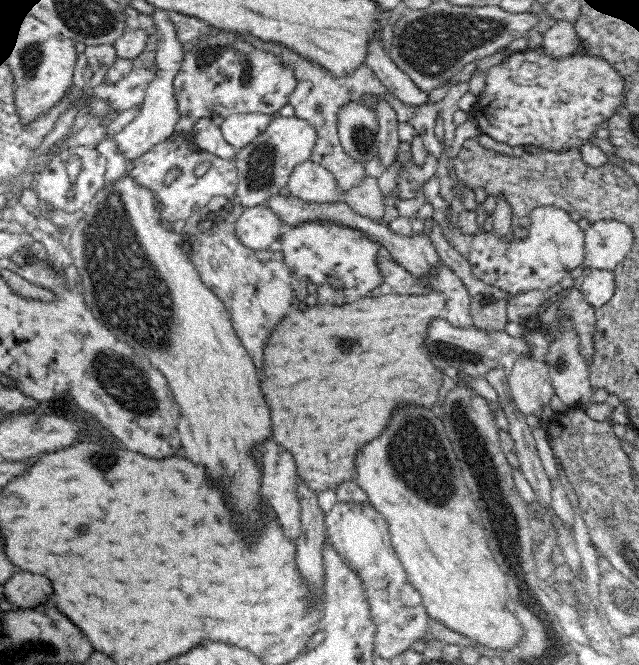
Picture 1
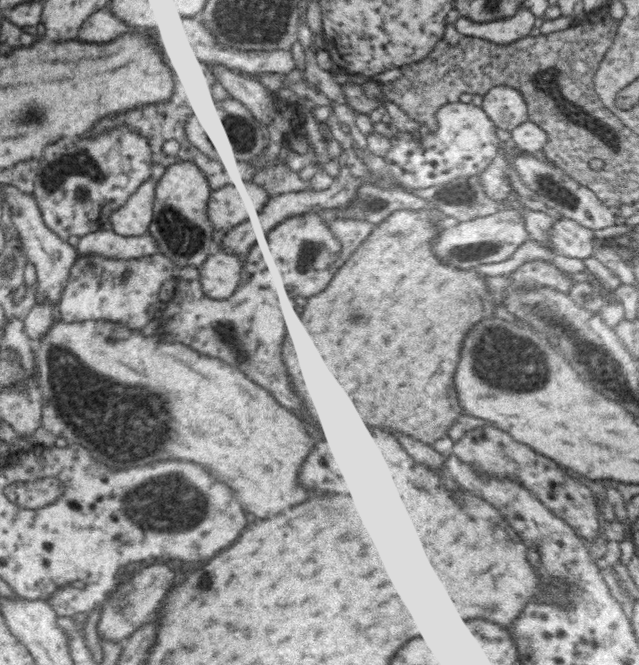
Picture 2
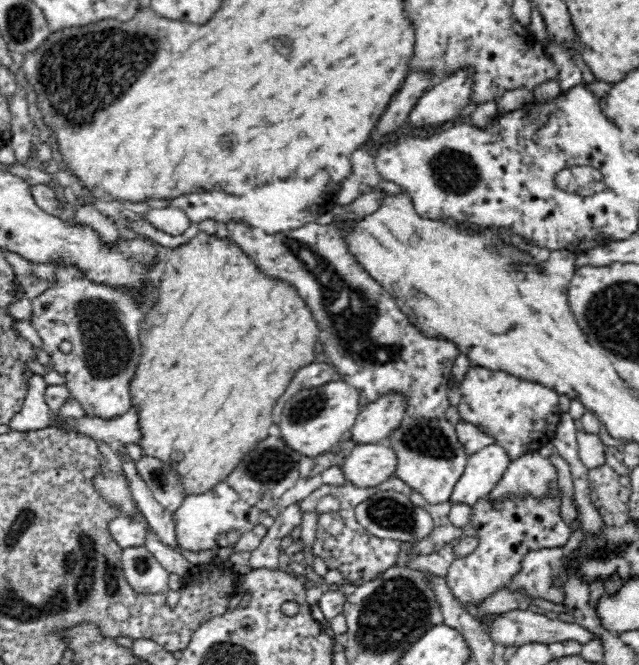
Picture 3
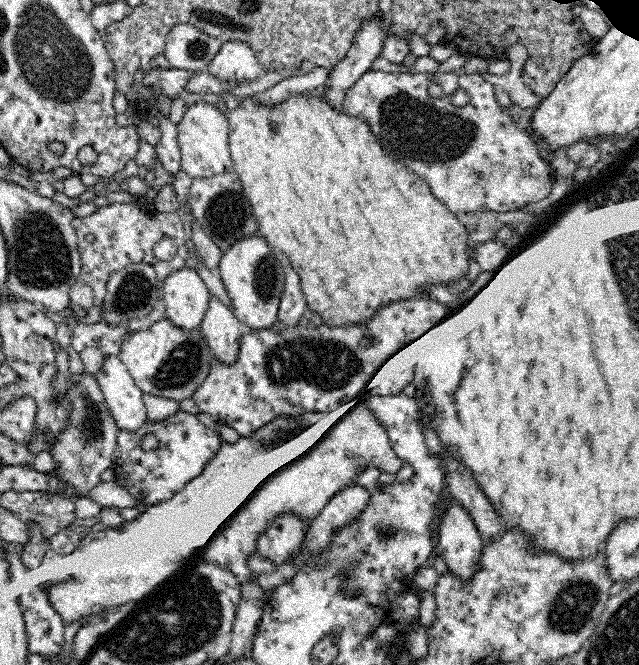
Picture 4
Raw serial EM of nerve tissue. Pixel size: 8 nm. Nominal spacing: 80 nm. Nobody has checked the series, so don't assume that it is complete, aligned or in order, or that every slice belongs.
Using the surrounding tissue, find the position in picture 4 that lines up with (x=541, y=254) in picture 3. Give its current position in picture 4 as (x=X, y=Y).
(x=278, y=573)

